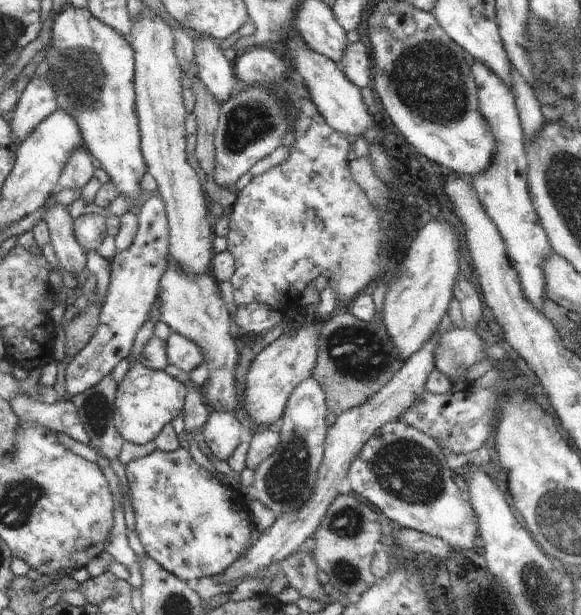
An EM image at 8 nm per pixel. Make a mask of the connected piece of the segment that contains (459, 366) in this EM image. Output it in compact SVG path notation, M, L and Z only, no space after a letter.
M470 327L442 330L434 350L435 368L448 378L456 377L454 380L464 376L473 365L486 360L484 342Z

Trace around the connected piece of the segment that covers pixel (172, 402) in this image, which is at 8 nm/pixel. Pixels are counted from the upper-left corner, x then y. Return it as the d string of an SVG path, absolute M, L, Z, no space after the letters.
M140 360L132 363L126 377L119 383L116 392L112 424L123 440L134 444L146 444L159 436L164 426L180 416L184 410L185 397L188 390L184 383L166 374L165 371L154 371L140 364Z

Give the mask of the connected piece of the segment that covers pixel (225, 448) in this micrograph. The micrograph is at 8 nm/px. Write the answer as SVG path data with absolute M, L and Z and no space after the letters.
M211 411L203 429L198 438L206 442L216 459L225 462L248 437L242 424L230 412Z

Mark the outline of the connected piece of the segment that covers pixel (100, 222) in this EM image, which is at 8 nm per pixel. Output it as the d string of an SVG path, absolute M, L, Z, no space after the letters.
M84 214L73 220L73 234L84 251L96 251L107 236L106 218L98 214Z

